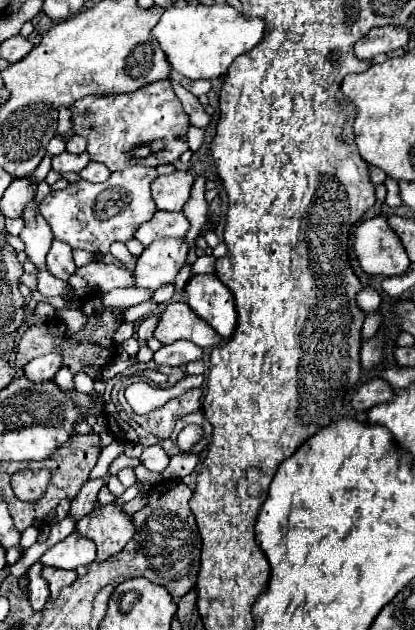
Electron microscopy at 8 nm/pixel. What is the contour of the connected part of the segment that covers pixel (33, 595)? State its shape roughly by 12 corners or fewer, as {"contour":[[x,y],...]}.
{"contour":[[41,564],[31,566],[29,596],[35,612],[45,606],[49,586],[39,576]]}

